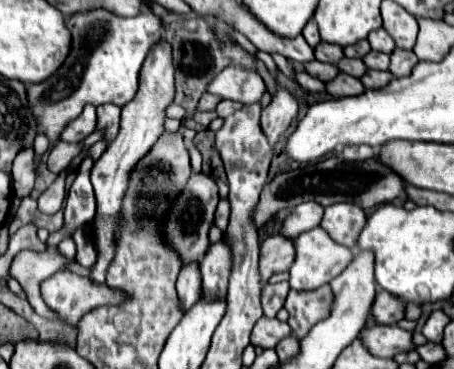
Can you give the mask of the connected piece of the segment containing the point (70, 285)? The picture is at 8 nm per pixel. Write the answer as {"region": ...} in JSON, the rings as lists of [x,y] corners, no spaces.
{"region":[[[57,272],[43,280],[41,294],[45,304],[63,318],[67,318],[71,326],[77,326],[81,314],[97,306],[123,304],[127,300],[127,294],[123,290],[91,282],[89,278],[77,276],[73,272]]]}

